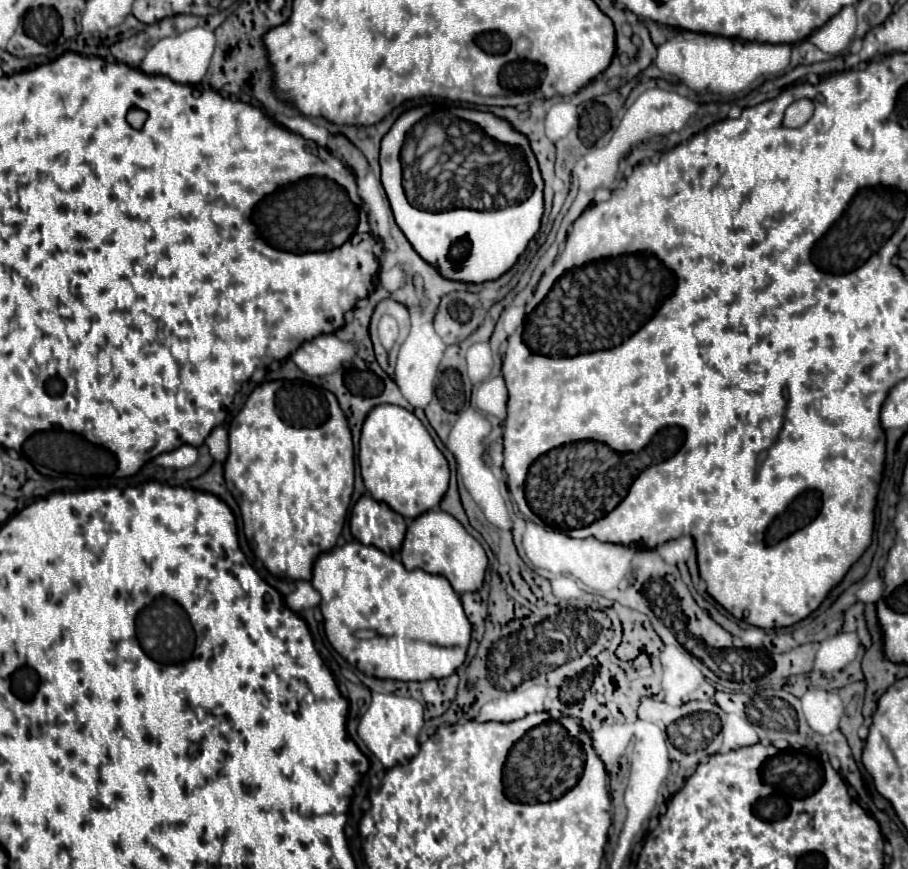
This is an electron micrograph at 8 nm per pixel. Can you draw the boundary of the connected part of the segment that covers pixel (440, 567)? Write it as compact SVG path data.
M430 509L412 519L400 555L406 569L422 569L428 573L438 573L450 581L456 593L480 589L488 567L488 559L482 545L452 515L440 509Z

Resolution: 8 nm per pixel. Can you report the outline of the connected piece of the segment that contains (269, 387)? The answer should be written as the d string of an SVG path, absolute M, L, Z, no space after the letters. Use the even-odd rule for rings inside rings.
M300 379L258 385L230 423L230 453L224 463L224 479L240 505L246 539L266 569L282 579L310 581L314 559L336 545L354 491L354 445L336 397Z

